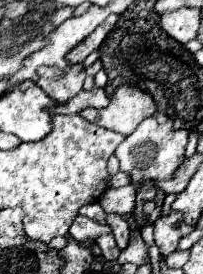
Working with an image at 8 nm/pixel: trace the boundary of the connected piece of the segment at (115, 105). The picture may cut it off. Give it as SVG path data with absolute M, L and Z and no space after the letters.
M128 85L118 89L106 109L84 109L80 113L90 123L106 127L110 131L118 131L122 135L130 135L138 123L146 117L158 117L158 109L150 97L150 93L142 89L130 89Z

